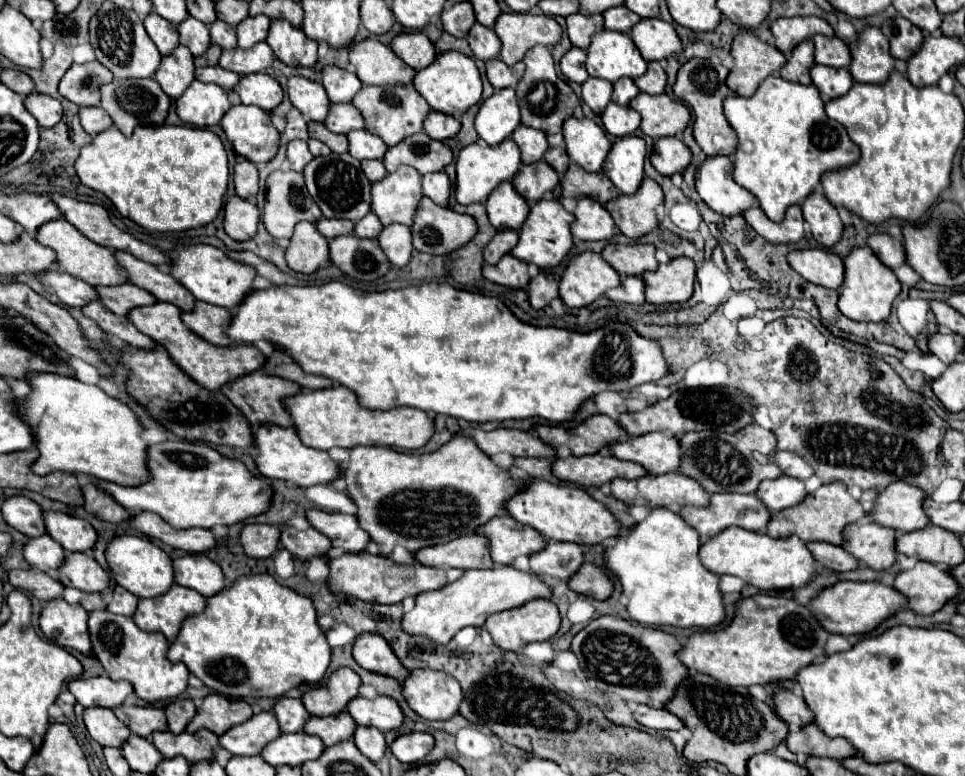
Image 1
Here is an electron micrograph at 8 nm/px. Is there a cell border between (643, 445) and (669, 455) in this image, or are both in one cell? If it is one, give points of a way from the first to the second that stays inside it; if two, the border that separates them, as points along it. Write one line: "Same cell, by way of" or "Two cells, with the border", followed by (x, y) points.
Same cell, by way of (656, 451)

